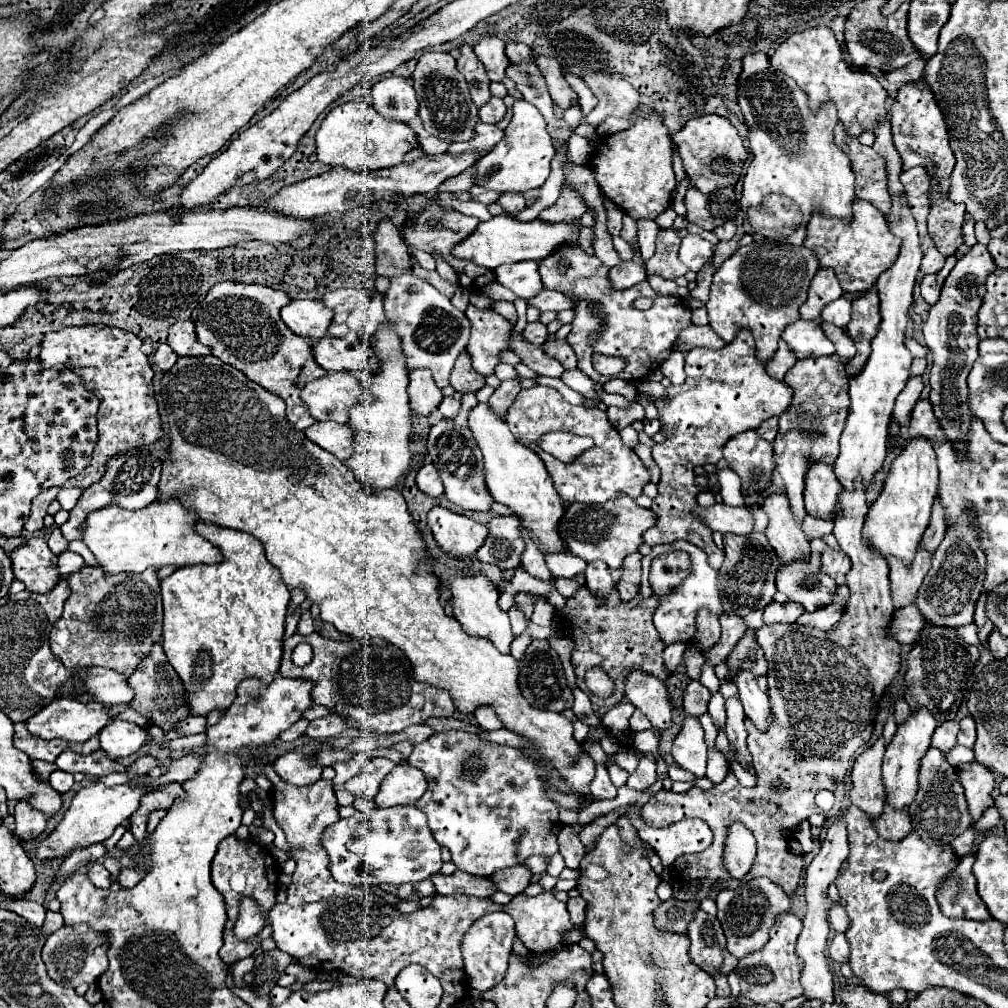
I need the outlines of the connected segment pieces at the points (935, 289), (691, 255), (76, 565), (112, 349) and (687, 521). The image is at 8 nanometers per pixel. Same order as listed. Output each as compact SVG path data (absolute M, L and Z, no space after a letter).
M949 256L945 266L937 272L937 274L929 274L929 276L923 276L921 280L921 296L925 298L927 304L935 304L939 300L939 294L941 294L941 288L943 288L943 282L945 278L949 276L949 272L953 270L957 258L955 256Z
M687 234L679 248L679 260L693 272L699 272L703 264L713 256L713 246L699 234Z
M63 552L63 554L59 554L59 572L63 576L79 572L83 566L85 566L85 562L83 562L83 558L79 554L75 554L75 552Z
M75 326L75 328L63 328L57 332L47 332L43 342L41 342L41 366L43 368L53 368L53 364L63 364L69 370L77 372L77 376L85 382L87 390L91 390L99 400L99 446L95 450L95 454L91 456L91 464L75 478L67 480L61 488L87 488L91 484L95 484L103 474L105 474L105 466L111 458L125 454L133 448L141 448L147 444L153 444L157 440L161 440L163 428L161 428L161 418L157 412L157 400L153 394L153 368L149 362L149 356L141 350L143 340L137 338L131 332L119 330L119 328L109 328L109 326Z
M739 330L737 338L721 350L709 350L709 348L689 350L685 354L685 374L687 374L687 378L681 386L665 388L665 396L655 400L655 406L659 412L657 420L661 422L661 432L665 432L665 442L651 448L653 458L657 462L657 466L661 468L661 480L657 484L659 496L653 500L653 506L651 506L651 510L657 514L657 524L645 532L643 540L649 546L669 544L675 540L687 540L687 542L699 546L707 554L707 562L713 570L719 570L721 562L723 562L723 552L715 546L715 542L711 538L713 536L711 528L707 528L703 524L703 520L693 512L693 506L697 504L695 496L705 490L715 494L715 492L719 492L719 486L707 486L707 488L697 486L693 470L695 470L695 466L719 462L721 450L729 438L733 438L741 432L747 432L747 430L757 430L767 418L783 414L791 406L793 390L785 382L779 382L765 372L765 366L755 358L755 340L749 330Z

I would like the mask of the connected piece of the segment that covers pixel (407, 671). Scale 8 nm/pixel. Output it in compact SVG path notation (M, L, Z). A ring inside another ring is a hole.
M313 632L305 638L305 642L313 646L313 660L307 666L299 668L291 662L291 652L303 641L304 637L299 634L293 634L285 640L279 674L287 678L311 680L313 702L339 714L351 728L373 734L393 734L401 732L411 724L423 724L423 720L427 720L429 716L441 718L453 716L455 712L449 692L411 680L411 666L405 654L383 638L337 642L321 638L317 632ZM391 686L395 686L395 690L391 690Z

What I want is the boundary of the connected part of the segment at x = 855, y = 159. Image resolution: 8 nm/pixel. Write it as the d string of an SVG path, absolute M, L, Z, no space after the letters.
M841 122L835 126L835 144L851 160L851 170L855 174L855 196L871 202L877 210L887 214L887 210L891 210L891 198L887 192L885 160L873 148L863 146L857 138L851 138Z

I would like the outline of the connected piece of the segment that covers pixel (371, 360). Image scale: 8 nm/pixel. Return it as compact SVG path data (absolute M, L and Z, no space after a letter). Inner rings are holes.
M325 336L313 346L315 360L321 368L329 372L357 372L357 376L375 374L379 370L379 358L367 342L345 340Z

